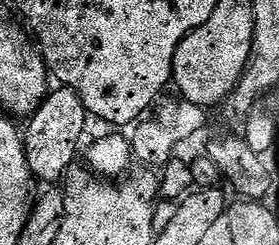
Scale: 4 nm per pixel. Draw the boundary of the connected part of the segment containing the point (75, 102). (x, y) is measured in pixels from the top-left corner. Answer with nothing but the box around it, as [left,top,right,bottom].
[23,87,85,181]

